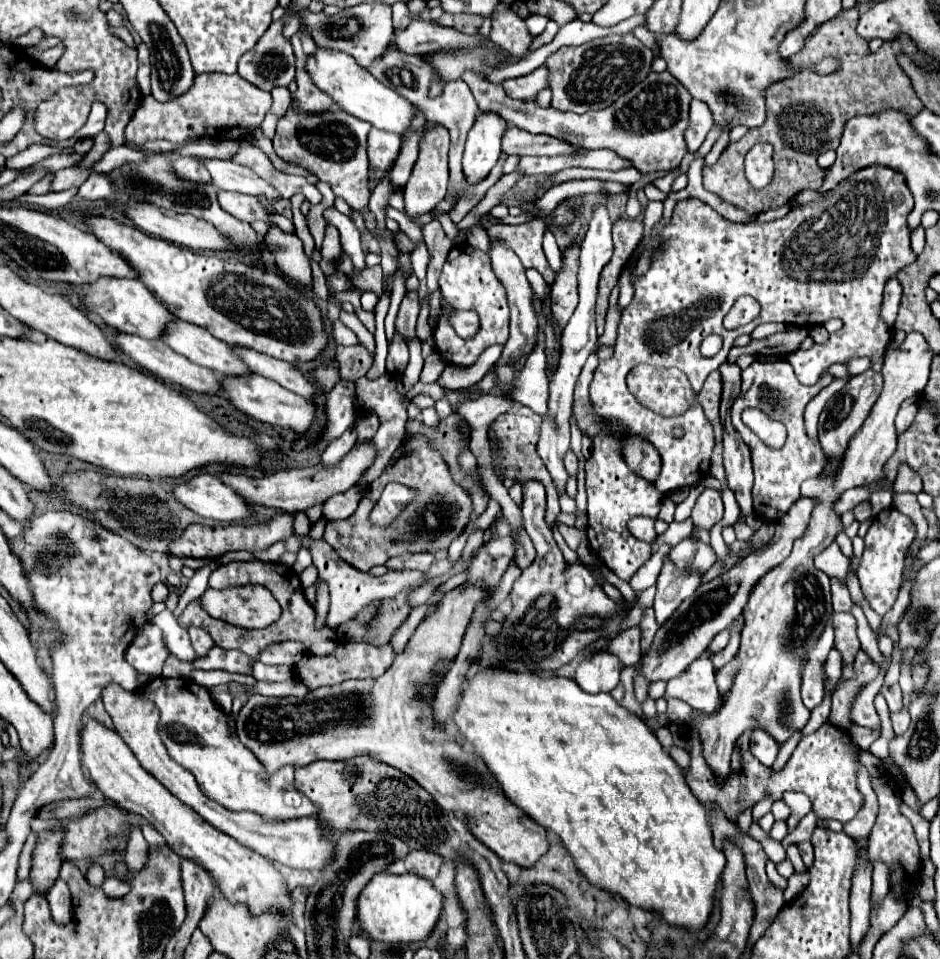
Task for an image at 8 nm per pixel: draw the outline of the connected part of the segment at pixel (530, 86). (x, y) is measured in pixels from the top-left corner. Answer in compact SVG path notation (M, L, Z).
M539 66L537 70L533 70L527 76L505 80L503 82L503 88L505 88L507 96L511 96L511 98L529 100L529 98L537 96L541 90L549 88L549 84L547 84L547 68L545 66Z

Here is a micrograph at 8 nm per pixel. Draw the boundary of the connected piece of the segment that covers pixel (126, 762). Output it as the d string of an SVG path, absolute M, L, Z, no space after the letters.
M89 718L83 724L79 736L83 766L87 768L89 778L97 784L103 796L115 800L121 808L141 814L145 820L149 820L149 824L163 834L173 852L177 852L181 858L195 860L207 872L211 872L211 876L219 882L221 892L231 902L245 902L251 914L261 914L269 910L291 914L287 884L283 876L273 868L271 860L259 856L231 836L219 832L217 828L207 824L195 810L191 810L177 796L173 796L147 770L143 770L131 748L113 728L107 728L101 722Z

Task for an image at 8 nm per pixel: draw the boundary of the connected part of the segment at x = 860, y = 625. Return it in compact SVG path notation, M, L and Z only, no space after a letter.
M853 606L851 614L857 618L857 636L859 636L859 642L861 642L863 652L867 652L867 656L871 656L871 660L875 660L879 666L883 666L885 656L883 656L883 652L877 646L877 638L873 634L873 630L869 628L863 610L859 606Z

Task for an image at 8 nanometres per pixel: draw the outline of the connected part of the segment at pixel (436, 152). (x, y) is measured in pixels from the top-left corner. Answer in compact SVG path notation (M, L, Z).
M427 124L427 132L423 132L423 140L419 140L419 156L415 168L411 170L411 178L403 188L405 210L409 216L417 216L423 212L431 212L445 196L447 196L447 150L449 150L449 132L441 124Z

